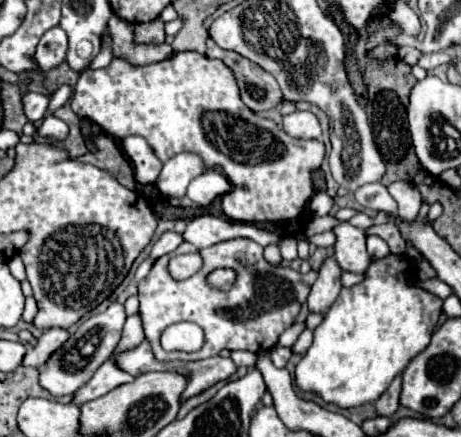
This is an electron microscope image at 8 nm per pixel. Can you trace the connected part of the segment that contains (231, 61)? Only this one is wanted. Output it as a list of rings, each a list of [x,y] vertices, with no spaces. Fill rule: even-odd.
[[[212,38],[206,40],[206,46],[208,46],[206,54],[210,58],[222,60],[234,72],[234,78],[240,88],[240,98],[252,112],[270,110],[282,102],[278,82],[258,64],[250,62],[248,58],[232,50],[222,50]]]

